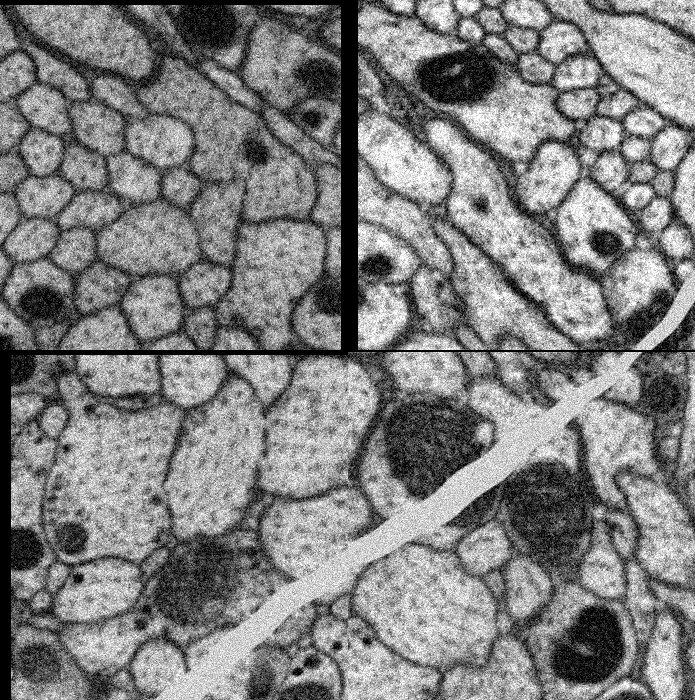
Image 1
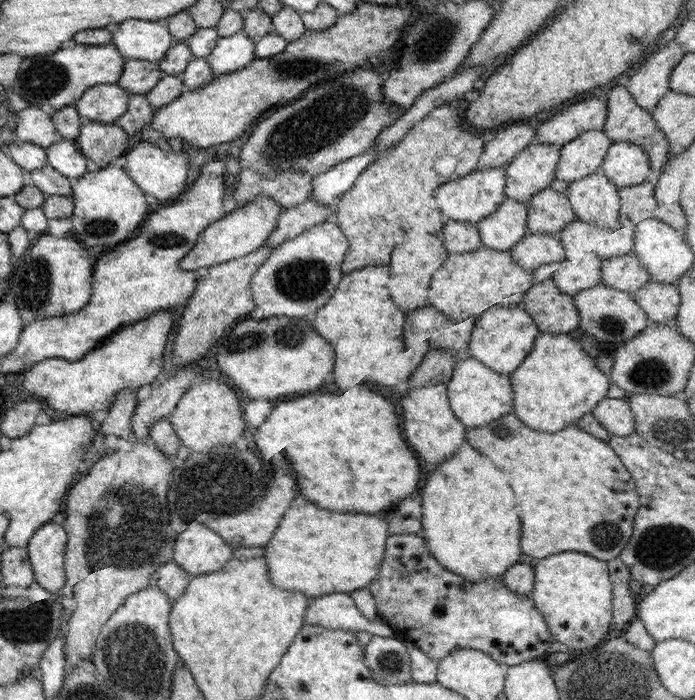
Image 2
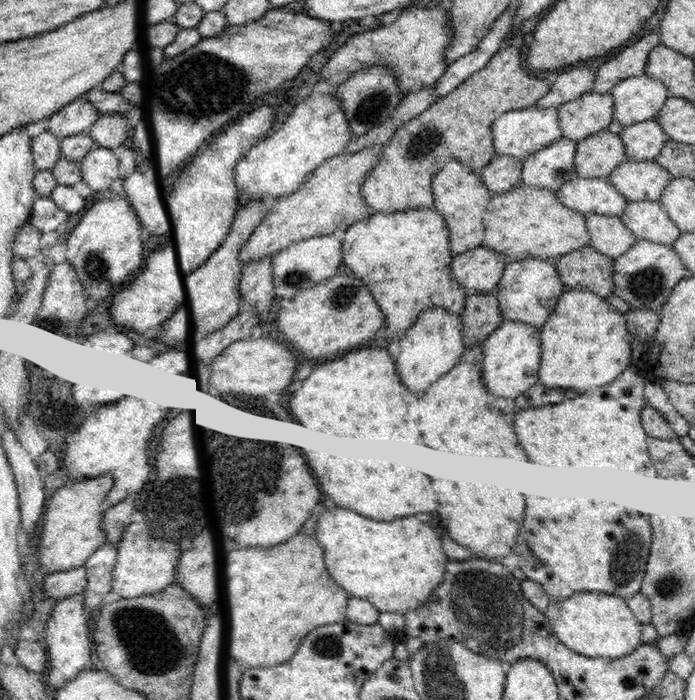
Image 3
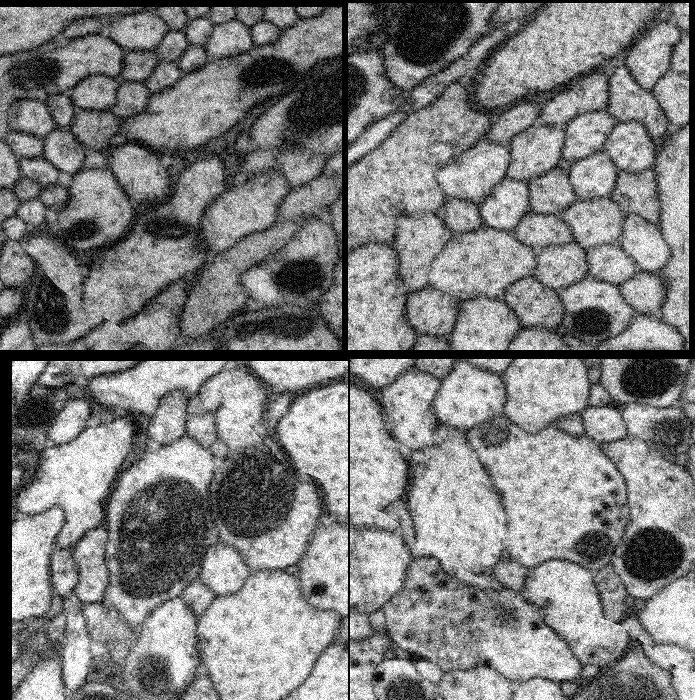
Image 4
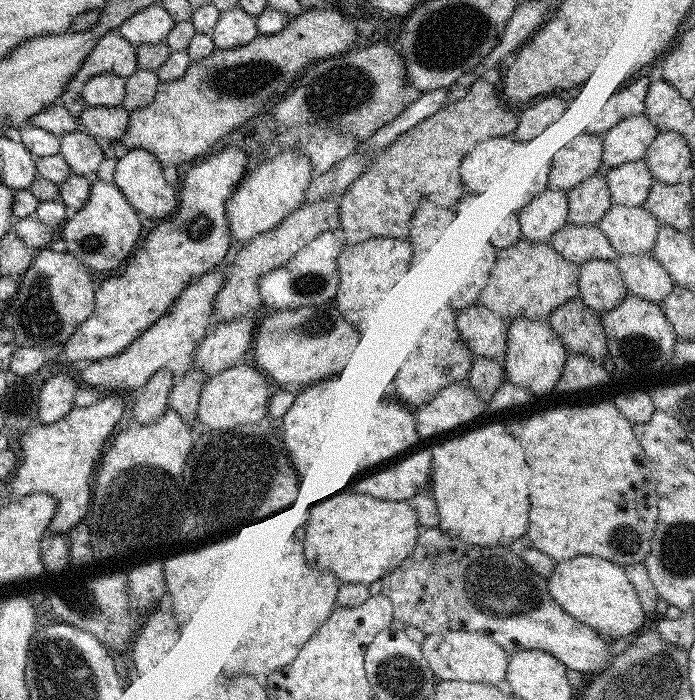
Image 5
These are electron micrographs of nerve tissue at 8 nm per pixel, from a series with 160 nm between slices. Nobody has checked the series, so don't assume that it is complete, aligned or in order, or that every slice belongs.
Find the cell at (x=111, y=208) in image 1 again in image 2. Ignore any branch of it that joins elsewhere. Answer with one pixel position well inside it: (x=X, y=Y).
(x=537, y=249)

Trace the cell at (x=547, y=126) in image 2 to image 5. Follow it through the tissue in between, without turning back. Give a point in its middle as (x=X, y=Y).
(x=630, y=103)

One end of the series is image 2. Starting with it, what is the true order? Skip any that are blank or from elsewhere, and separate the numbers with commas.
2, 4, 5, 1, 3

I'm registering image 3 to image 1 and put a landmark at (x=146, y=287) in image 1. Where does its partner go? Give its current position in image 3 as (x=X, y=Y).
(x=527, y=280)

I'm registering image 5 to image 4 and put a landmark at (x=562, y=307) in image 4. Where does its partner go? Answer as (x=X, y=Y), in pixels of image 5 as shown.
(x=596, y=339)

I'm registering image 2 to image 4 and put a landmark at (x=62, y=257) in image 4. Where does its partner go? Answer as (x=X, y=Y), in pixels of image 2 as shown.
(x=70, y=264)

